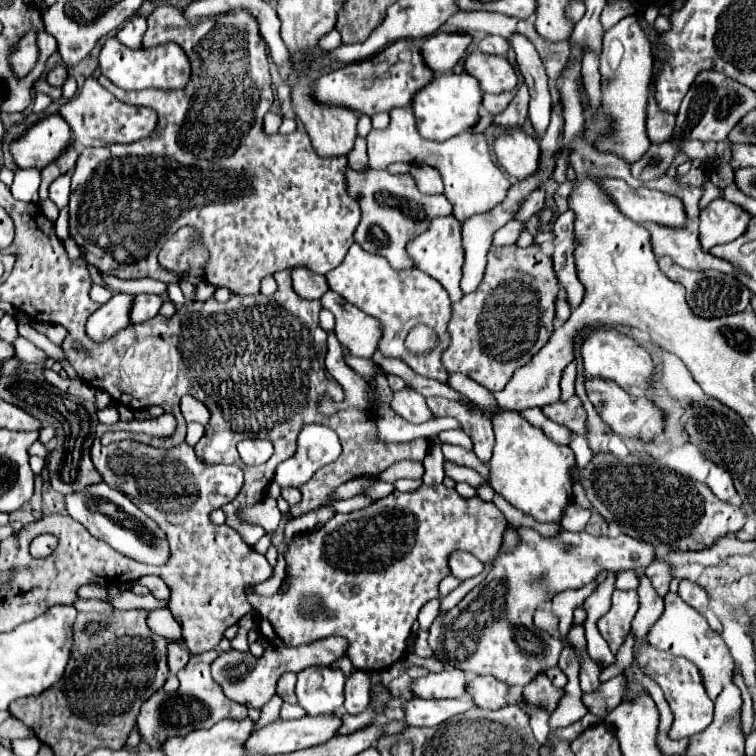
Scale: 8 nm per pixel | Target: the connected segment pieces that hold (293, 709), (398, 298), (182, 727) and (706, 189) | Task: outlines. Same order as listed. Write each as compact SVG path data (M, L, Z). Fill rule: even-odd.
M284 703L282 709L280 709L280 719L282 719L282 721L300 719L300 717L304 717L304 715L306 715L306 711L302 711L302 707L298 707L298 705L288 705L288 703Z
M356 243L350 247L346 259L334 271L326 273L326 279L328 279L328 285L332 291L336 291L344 299L348 299L348 303L354 303L358 309L362 309L368 315L374 315L382 321L382 325L386 327L386 335L382 337L382 343L378 349L384 357L402 359L406 365L410 365L416 373L420 373L424 377L436 379L440 383L448 381L448 371L444 369L440 357L446 351L446 347L450 345L448 321L452 315L452 307L450 307L446 289L436 279L432 279L430 275L426 275L422 271L414 271L414 269L396 271L386 263L386 259L382 259L380 255L370 255L370 253L362 251L362 247L358 247ZM418 323L424 323L428 327L438 327L440 345L430 355L412 355L404 347L406 333Z
M218 649L206 651L202 655L194 655L190 659L190 663L178 673L180 679L180 687L176 693L164 693L164 691L156 691L142 707L140 713L136 717L136 729L142 737L142 741L152 747L158 749L164 745L166 739L174 737L174 735L186 735L194 729L204 729L204 727L212 727L214 723L218 723L220 719L244 719L248 715L248 709L232 699L228 699L222 693L222 687L212 679L210 675L210 665L212 661L220 655Z
M710 181L703 185L703 195L700 199L700 208L706 207L710 201L722 196L721 189L713 185Z

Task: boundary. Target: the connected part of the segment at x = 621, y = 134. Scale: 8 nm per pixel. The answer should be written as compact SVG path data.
M628 15L620 19L610 31L606 31L602 39L602 55L600 55L600 73L608 83L602 89L604 111L610 113L614 127L612 133L598 139L594 147L598 151L610 151L634 163L642 151L650 145L646 135L646 99L648 99L648 83L652 69L652 43L648 41L644 29L640 27L640 15Z

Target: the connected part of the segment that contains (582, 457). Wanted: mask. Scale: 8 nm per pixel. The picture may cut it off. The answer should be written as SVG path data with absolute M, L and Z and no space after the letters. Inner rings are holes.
M574 435L574 439L570 441L570 449L572 449L574 455L576 455L576 461L578 461L578 469L580 469L580 471L582 471L582 469L592 461L592 457L594 457L592 449L588 447L588 441L582 439L580 435Z

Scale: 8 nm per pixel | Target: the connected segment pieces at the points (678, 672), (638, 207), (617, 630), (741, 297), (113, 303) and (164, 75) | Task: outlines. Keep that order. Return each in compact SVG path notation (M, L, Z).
M642 647L638 653L638 663L644 673L648 673L664 691L664 697L674 713L674 725L670 731L672 739L688 739L696 733L702 733L714 719L714 705L706 695L702 675L694 663L684 657L674 657L670 653L658 651L654 647Z
M606 177L600 181L608 195L616 201L618 209L636 223L658 223L664 227L680 229L686 225L686 211L678 197L652 191L648 187L632 189L622 179Z
M620 591L612 593L612 607L606 615L598 619L600 635L610 643L612 653L616 655L624 643L624 637L630 631L630 621L638 611L638 593L636 591Z
M660 257L658 265L660 265L662 273L666 273L672 281L678 281L686 287L686 301L696 315L714 319L714 317L730 315L736 311L744 311L750 305L750 289L732 275L724 275L718 271L688 271L688 269L682 269L680 265L676 265L670 257Z
M116 293L108 303L104 303L98 311L94 311L86 321L86 333L92 341L102 343L110 339L114 333L130 325L130 299L132 295Z
M108 37L98 55L98 69L104 77L108 77L114 85L130 91L130 89L182 89L190 77L190 63L184 51L176 43L158 45L154 49L130 49L122 45L116 37Z

